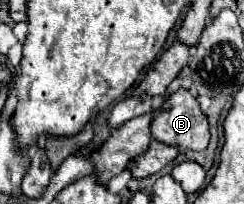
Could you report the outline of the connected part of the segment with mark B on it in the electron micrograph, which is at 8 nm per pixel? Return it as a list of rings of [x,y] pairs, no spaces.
[[[183,87],[167,95],[161,113],[151,123],[151,133],[157,141],[177,149],[205,151],[209,145],[207,117],[199,101]]]

